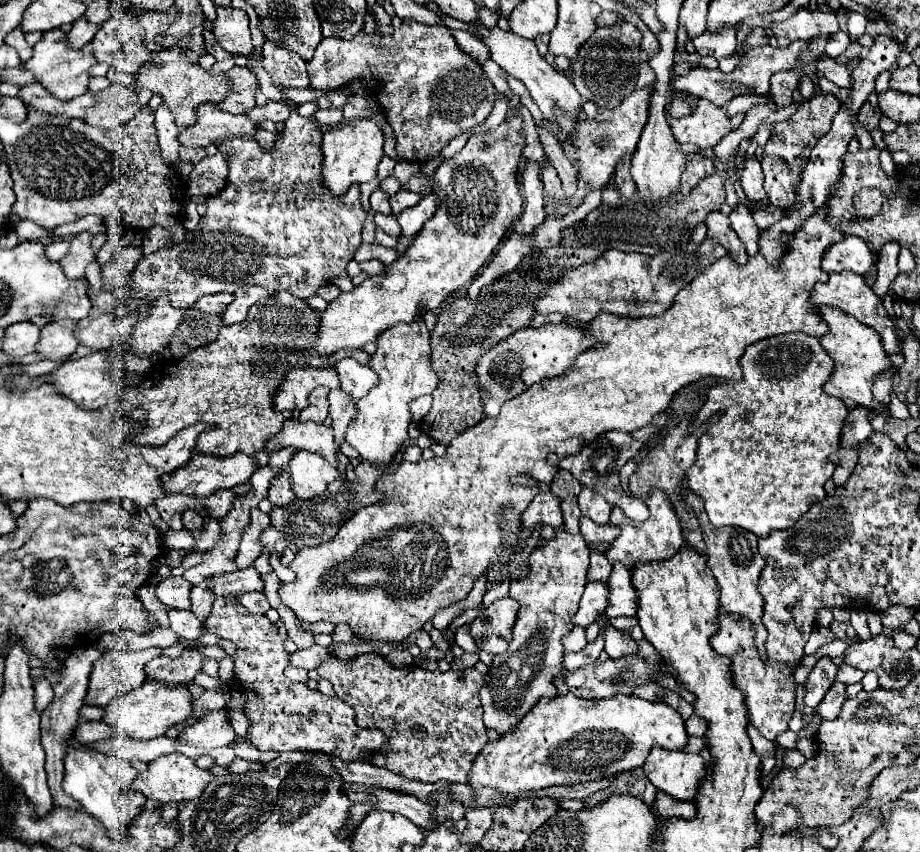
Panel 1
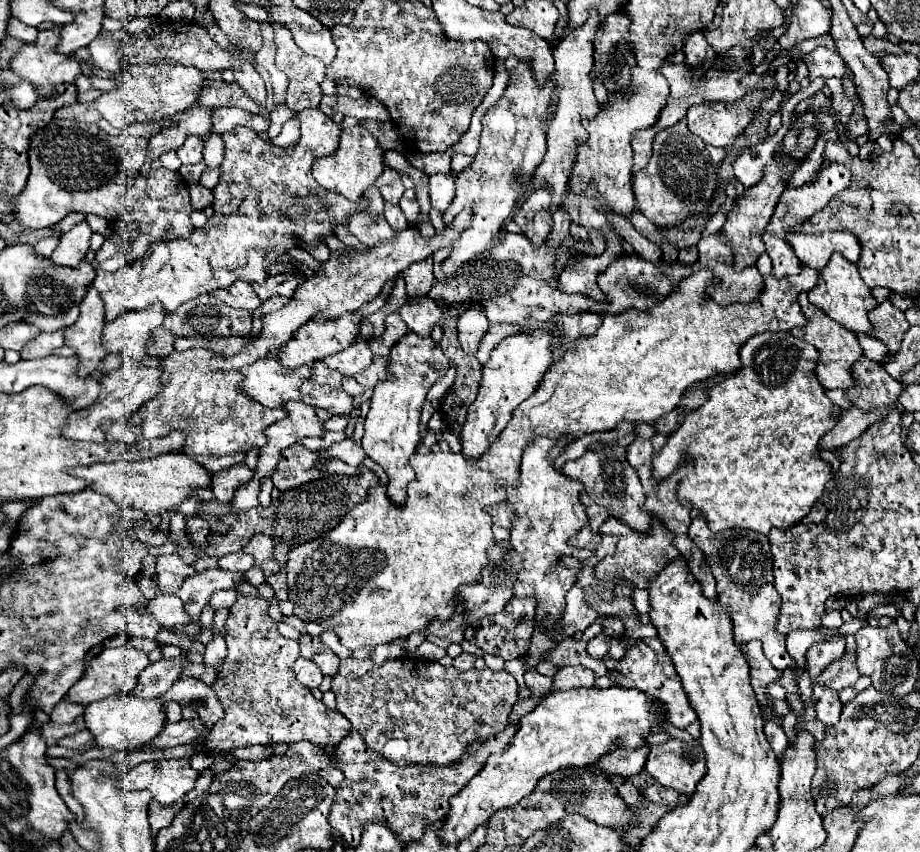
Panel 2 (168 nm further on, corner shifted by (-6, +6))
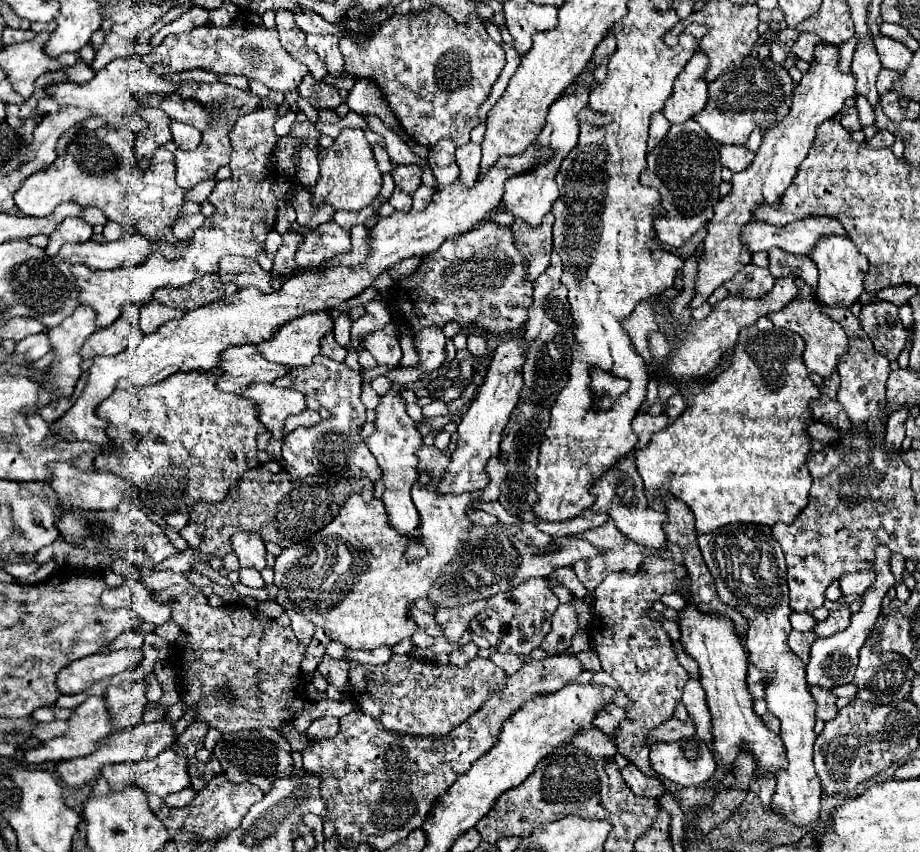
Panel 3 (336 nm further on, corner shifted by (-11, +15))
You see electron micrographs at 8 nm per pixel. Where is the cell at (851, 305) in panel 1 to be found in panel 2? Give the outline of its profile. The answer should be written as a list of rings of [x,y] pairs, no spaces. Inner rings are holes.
[[[834,253],[834,257],[830,257],[828,265],[820,271],[822,281],[808,291],[810,301],[820,307],[824,313],[828,313],[834,321],[838,321],[840,325],[844,325],[846,329],[854,331],[854,333],[866,333],[872,335],[872,325],[868,319],[868,313],[878,305],[876,299],[872,297],[870,287],[862,281],[858,269],[854,263],[850,263],[848,259],[844,259],[840,253]]]

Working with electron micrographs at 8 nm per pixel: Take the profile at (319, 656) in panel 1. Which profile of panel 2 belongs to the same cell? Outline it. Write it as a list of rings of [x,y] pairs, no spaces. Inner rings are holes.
[[[324,647],[320,653],[316,653],[316,655],[312,657],[312,661],[320,667],[320,671],[322,671],[324,675],[334,675],[336,669],[338,669],[338,663],[340,663],[338,655],[336,655],[332,649],[328,649],[328,647]]]

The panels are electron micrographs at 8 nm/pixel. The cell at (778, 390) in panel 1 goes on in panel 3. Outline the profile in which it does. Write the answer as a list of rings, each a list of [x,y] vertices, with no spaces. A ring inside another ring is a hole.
[[[759,318],[753,326],[741,328],[729,356],[729,368],[723,370],[713,384],[705,386],[675,422],[653,434],[645,448],[633,450],[647,500],[655,498],[653,492],[659,492],[661,498],[671,494],[683,500],[695,514],[695,530],[699,534],[735,522],[765,526],[775,526],[777,522],[791,524],[809,502],[813,478],[805,466],[805,456],[811,450],[811,438],[805,434],[805,428],[811,418],[809,402],[819,398],[819,390],[809,380],[801,360],[803,350],[801,336],[773,326],[767,318]]]

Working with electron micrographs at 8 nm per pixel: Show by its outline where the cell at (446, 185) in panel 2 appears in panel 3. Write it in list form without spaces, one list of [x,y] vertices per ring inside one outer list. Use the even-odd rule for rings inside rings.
[[[467,142],[465,146],[457,148],[455,152],[457,156],[457,164],[461,168],[461,182],[465,186],[473,186],[477,182],[477,176],[479,176],[479,162],[481,162],[481,146],[479,144],[473,144],[473,142]]]

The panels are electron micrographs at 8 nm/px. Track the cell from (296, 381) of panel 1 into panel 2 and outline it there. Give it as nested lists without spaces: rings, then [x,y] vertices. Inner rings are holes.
[[[258,359],[252,365],[242,367],[244,381],[240,389],[262,403],[264,407],[278,409],[288,401],[298,401],[302,381],[312,379],[312,367],[286,369],[278,359]]]

